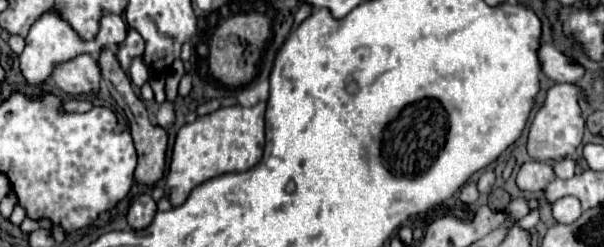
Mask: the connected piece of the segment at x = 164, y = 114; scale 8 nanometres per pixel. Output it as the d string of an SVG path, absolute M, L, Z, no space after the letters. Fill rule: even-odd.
M163 101L161 103L161 107L159 107L159 111L157 111L157 123L161 125L161 127L169 127L171 123L173 123L173 119L175 119L175 109L173 109L173 103L171 101Z

